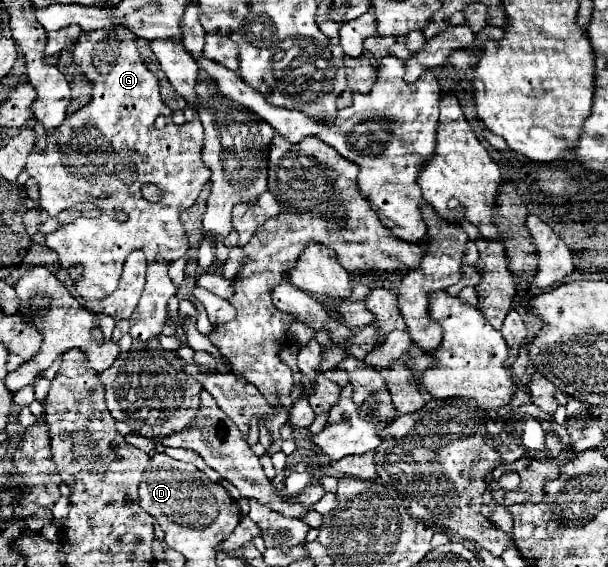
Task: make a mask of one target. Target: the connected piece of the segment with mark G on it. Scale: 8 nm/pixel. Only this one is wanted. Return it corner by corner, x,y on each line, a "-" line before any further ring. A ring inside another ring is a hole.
114,26
84,32
78,38
72,58
92,84
92,106
96,110
80,108
76,114
66,116
52,134
40,130
36,146
28,156
26,172
38,184
40,206
52,216
86,202
96,204
98,212
94,218
80,216
76,222
54,232
54,236
46,236
46,246
58,252
62,268
74,264
84,268
76,288
82,298
92,302
116,290
124,258
132,250
142,250
148,260
146,283
136,312
130,318
130,336
150,340
160,336
166,320
166,304
176,294
167,266
182,258
190,248
180,212
194,206
204,184
210,180
210,170
202,162
204,128
198,120
182,126
170,120
172,110
160,98
158,78
140,60
136,36
130,30
-
160,114
168,118
172,130
154,128
154,120
-
146,182
162,190
164,198
160,202
142,198
140,188

